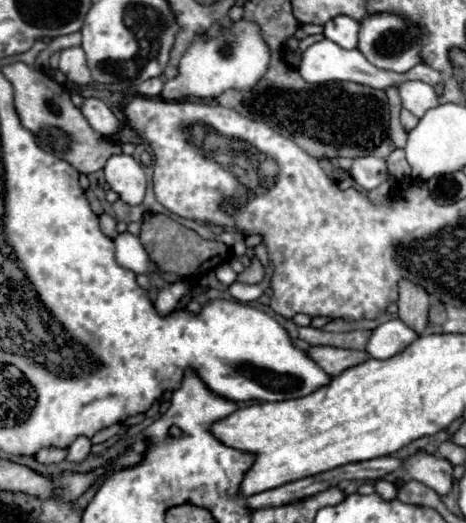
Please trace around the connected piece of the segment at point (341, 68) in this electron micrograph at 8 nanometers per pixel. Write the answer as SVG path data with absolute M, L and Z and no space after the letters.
M323 39L319 43L313 43L303 55L301 55L301 63L299 63L299 73L301 77L307 81L307 83L331 83L331 81L355 81L355 83L361 83L361 85L369 85L369 87L375 87L375 89L387 89L387 87L399 87L401 83L405 81L425 81L429 85L437 85L441 81L441 75L439 71L431 69L429 65L425 63L419 63L415 65L411 71L407 73L395 73L395 71L383 71L383 69L377 69L375 65L371 65L363 53L359 49L343 49L339 47L337 43L329 41L329 39Z

